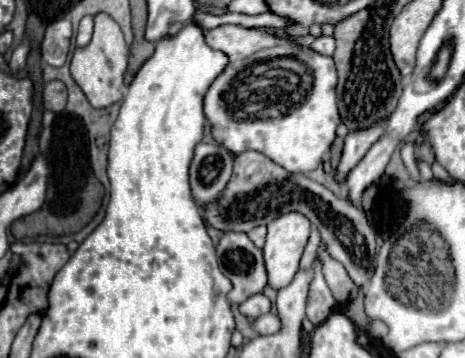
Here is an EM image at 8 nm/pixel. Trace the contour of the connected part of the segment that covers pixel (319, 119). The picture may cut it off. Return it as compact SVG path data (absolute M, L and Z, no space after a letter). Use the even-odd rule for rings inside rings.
M224 24L204 32L206 44L228 56L228 66L212 82L212 94L204 96L204 114L212 126L212 136L216 144L224 146L232 156L246 150L256 150L268 156L272 162L280 164L288 172L312 172L322 156L330 150L336 138L336 126L340 124L338 104L336 104L336 68L330 56L322 56L310 48L294 52L300 46L292 38L280 38L262 28L244 28L236 24ZM268 50L280 54L278 58L262 58Z

